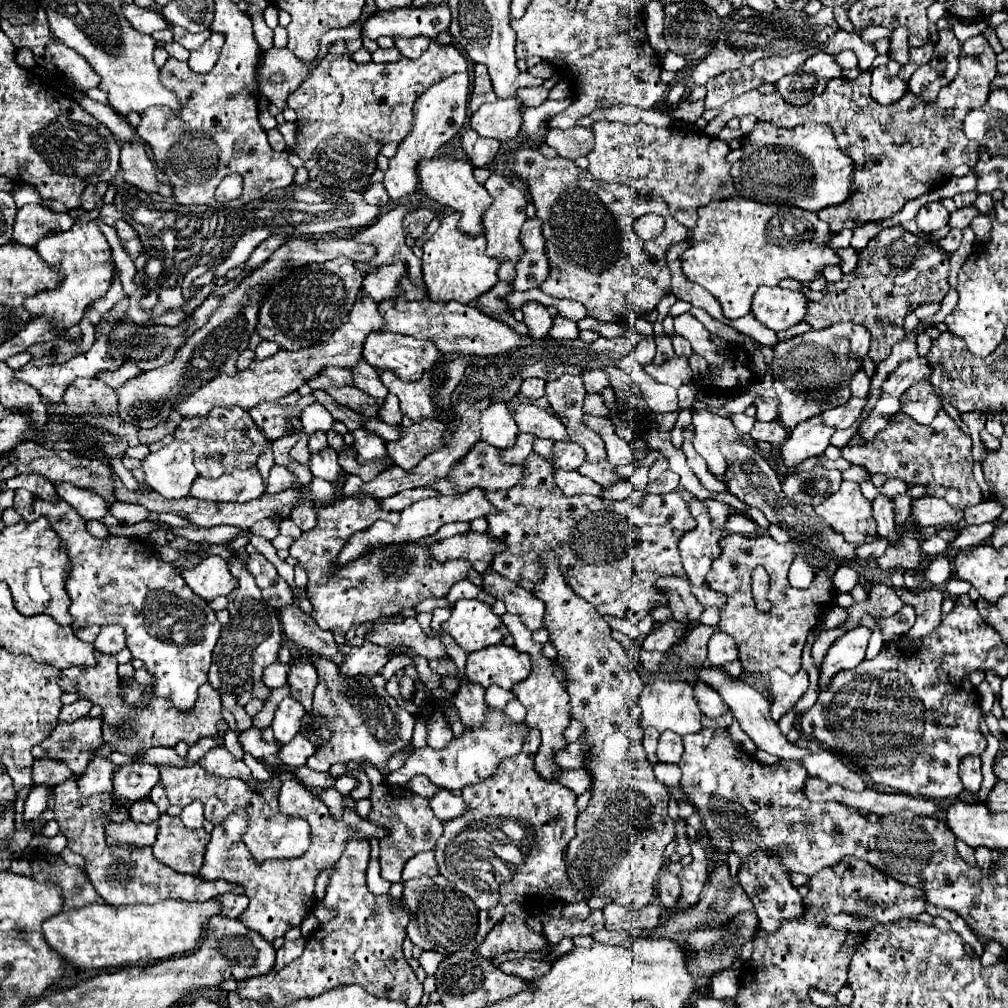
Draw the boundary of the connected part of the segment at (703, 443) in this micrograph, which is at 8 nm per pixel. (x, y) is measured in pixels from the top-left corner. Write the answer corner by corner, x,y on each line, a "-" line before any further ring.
692,409
692,425
694,425
694,441
692,441
694,449
704,457
708,469
716,477
722,477
722,473
726,471
726,461
718,451
716,443
722,439
730,441
740,439
740,433
736,431
730,419
704,409

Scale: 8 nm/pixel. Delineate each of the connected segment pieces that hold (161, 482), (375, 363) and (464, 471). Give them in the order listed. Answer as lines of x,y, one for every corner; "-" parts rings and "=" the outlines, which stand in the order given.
174,439
170,445
162,447
160,451
150,453
142,461
140,469
146,475
146,483
156,493
160,493
166,499
182,499
182,497
188,497
190,495
190,487
192,487
194,479
198,477
198,471
194,467
194,449
192,449
192,445
188,441
178,441
178,439
=
372,333
364,341
362,357
378,371
392,371
398,379
414,381
432,369
440,359
440,351
428,341
392,333
=
480,441
468,451
468,455
452,469
448,477
456,483
460,493
470,491
472,487
480,487
484,491
510,489
524,477
524,463
500,463
500,449

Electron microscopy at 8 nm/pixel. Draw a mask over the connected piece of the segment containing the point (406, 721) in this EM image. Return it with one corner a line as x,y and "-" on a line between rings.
312,653
312,663
318,671
318,687
314,693
314,715
324,715
326,725
332,729
332,739
324,743
310,759
308,767
320,773
328,773
334,763
350,763
354,759
362,759
376,767
382,777
386,777
384,769
390,757
402,749
406,749
412,741
414,731
414,715
406,709
398,707
398,703
386,693
386,689
376,689
370,683
370,677
356,675
346,677
338,673
338,665
330,663
322,655

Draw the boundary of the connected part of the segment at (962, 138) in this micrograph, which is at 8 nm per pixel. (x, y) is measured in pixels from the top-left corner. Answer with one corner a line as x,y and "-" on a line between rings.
978,35
962,45
959,63
956,79
940,91
936,103
924,103
908,89
898,103
884,107
872,99
870,71
864,71
856,81
844,77
832,79
822,95
816,95
802,107
788,105
778,93
764,95
756,89
746,91
724,103
720,113
704,127
704,133
716,137
732,117
744,115
754,115
758,121
768,121
784,129
792,129
806,121
830,125
840,151
856,165
852,179
856,191
852,191
848,203
826,207
818,211
818,217
830,225
832,233
856,229
870,221
884,221
898,213
906,201
944,185
958,165
976,167
980,153
976,151
976,143
964,135
962,123
968,111
980,107
988,99
988,85
996,77
996,53
988,41

